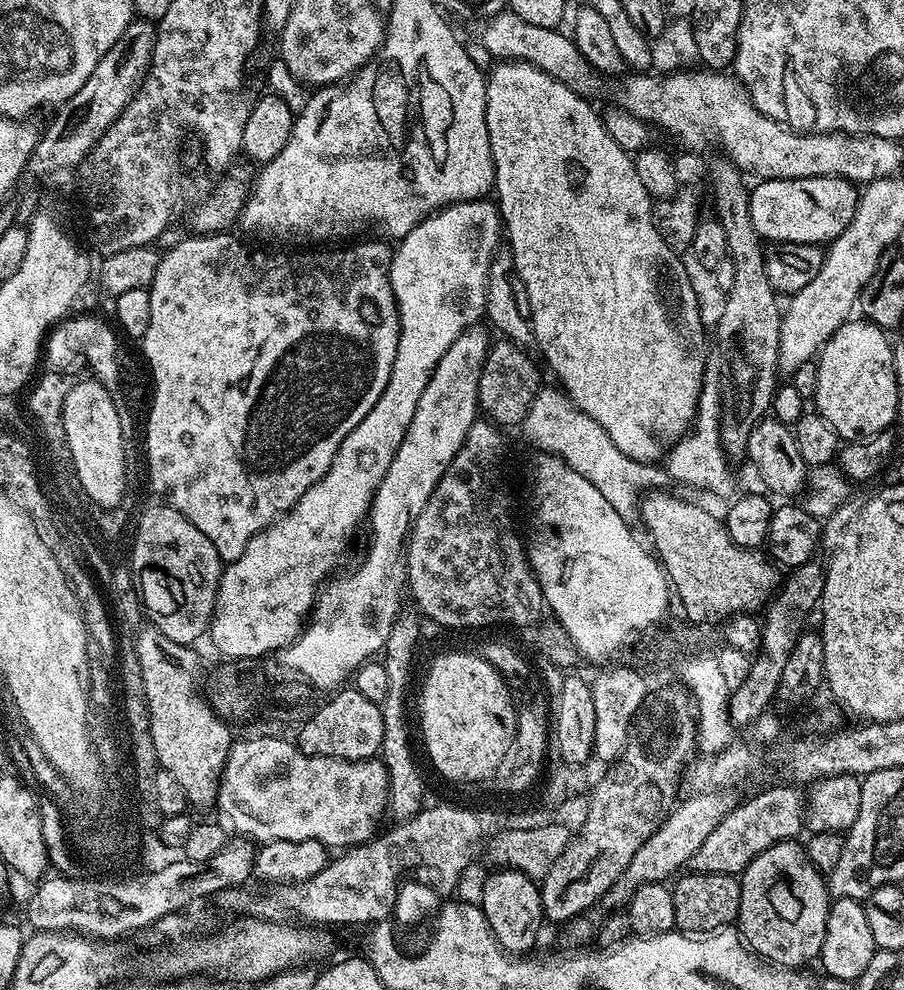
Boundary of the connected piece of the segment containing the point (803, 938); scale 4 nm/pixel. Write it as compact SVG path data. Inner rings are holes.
M795 839L780 840L748 863L739 877L738 917L738 931L757 957L795 969L819 957L832 901L823 873L809 862L807 849L798 843Z

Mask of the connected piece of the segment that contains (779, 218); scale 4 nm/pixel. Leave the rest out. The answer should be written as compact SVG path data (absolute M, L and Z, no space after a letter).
M811 176L810 178L792 178L782 180L779 178L764 178L756 189L751 189L748 198L750 222L760 236L761 241L776 240L777 245L786 243L808 243L823 245L831 242L850 226L854 218L858 188L853 181L843 180L840 176Z

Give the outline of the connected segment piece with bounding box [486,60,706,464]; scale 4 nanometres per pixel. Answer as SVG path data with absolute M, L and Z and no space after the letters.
M521 60L493 63L486 76L486 130L490 134L490 150L496 167L494 196L506 229L506 244L512 250L512 267L526 301L534 344L540 347L544 355L543 363L552 367L553 374L560 379L558 384L562 391L586 414L590 414L590 418L594 418L594 422L598 422L606 434L610 434L610 442L614 442L622 454L643 464L651 464L659 461L659 456L661 459L665 455L666 445L679 440L696 419L698 398L706 375L704 328L700 325L700 308L696 305L696 292L688 281L688 272L679 260L678 252L663 240L659 232L653 197L649 196L646 186L642 186L642 178L638 178L633 157L620 149L614 138L610 138L603 119L584 100L587 99L581 93L568 88L532 64Z

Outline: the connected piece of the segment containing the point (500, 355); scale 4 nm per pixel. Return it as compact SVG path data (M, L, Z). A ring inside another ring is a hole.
M503 338L497 341L497 344L495 341L489 347L488 357L482 366L482 374L478 378L479 411L497 426L505 426L504 424L520 426L523 425L526 414L542 387L541 365L539 363L536 365L531 354L521 345Z

